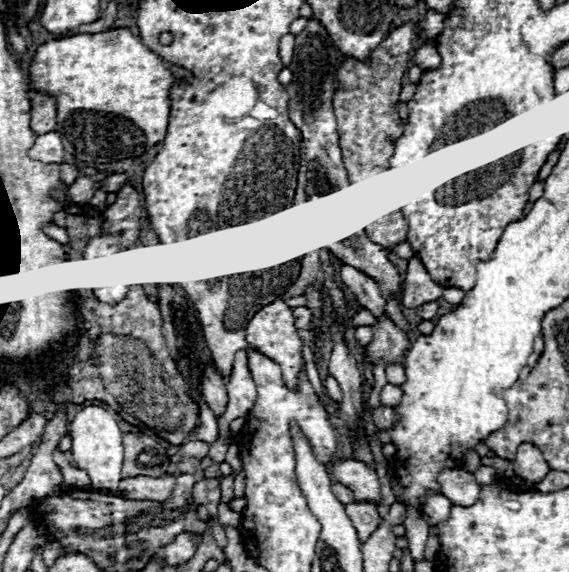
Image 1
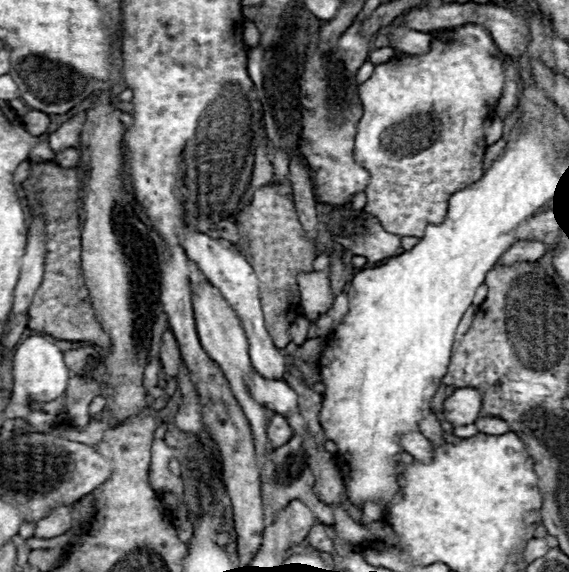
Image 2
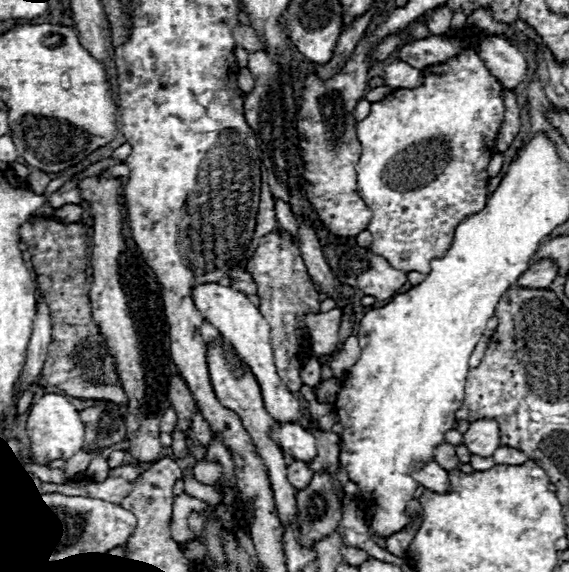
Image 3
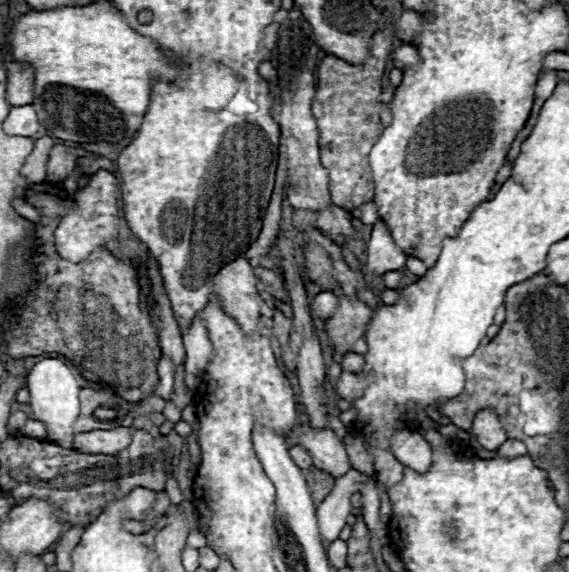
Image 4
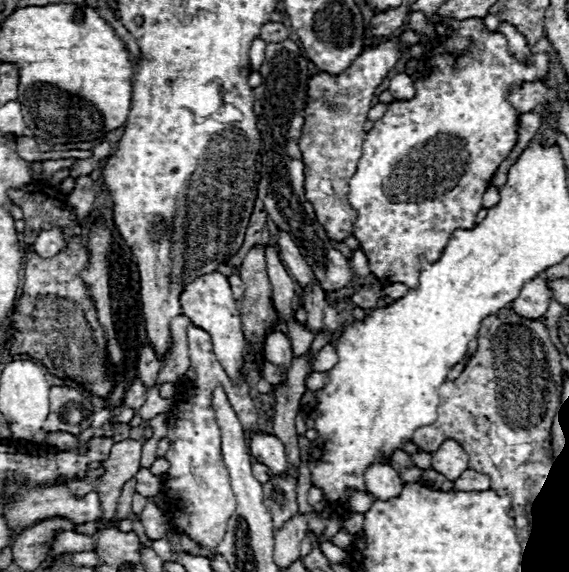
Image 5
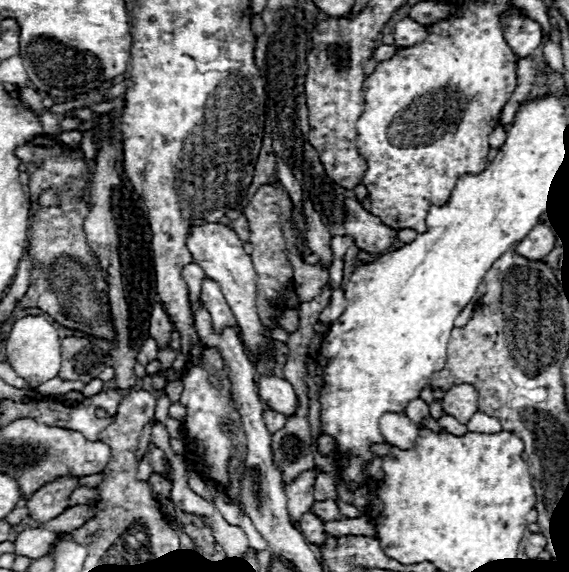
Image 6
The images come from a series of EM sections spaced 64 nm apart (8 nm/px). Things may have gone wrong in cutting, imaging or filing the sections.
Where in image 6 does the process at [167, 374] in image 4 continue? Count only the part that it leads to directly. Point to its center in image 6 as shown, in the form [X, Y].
[147, 354]

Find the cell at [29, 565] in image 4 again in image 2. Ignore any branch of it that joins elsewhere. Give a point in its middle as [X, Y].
[2, 570]

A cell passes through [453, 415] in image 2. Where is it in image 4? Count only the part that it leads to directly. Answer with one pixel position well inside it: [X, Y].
[488, 428]

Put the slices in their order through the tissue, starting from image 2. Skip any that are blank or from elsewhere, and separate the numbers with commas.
2, 3, 6, 5, 1, 4

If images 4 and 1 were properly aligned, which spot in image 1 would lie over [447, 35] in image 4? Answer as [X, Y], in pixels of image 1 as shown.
[464, 30]

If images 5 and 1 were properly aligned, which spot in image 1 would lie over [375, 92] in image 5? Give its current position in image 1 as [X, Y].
[404, 70]

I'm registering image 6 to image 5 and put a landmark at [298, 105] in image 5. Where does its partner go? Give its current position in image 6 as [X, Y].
[302, 51]

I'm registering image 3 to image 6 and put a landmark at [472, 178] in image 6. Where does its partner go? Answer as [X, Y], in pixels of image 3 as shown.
[474, 212]

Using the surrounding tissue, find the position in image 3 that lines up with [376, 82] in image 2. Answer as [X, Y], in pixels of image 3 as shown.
[373, 121]

